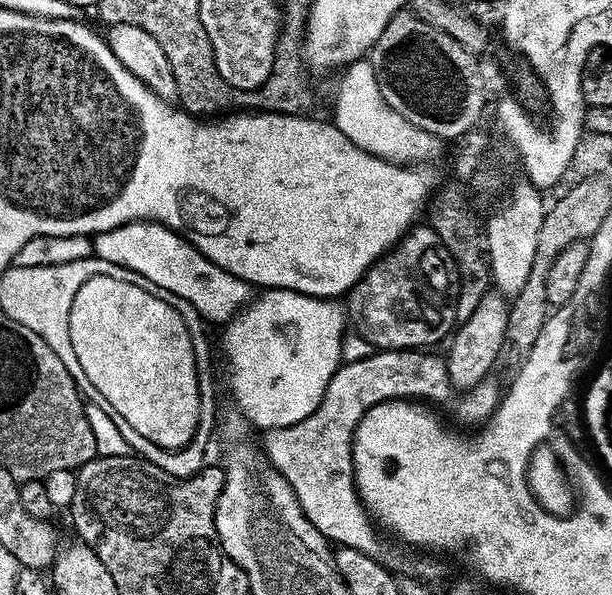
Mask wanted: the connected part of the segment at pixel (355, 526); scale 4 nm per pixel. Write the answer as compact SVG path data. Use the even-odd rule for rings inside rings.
M374 350L371 355L361 361L342 362L331 377L327 389L323 393L323 401L311 413L311 417L303 417L290 427L271 427L264 432L263 450L269 456L271 465L291 485L307 521L323 533L330 544L362 550L360 539L368 537L375 531L375 524L365 505L357 494L357 484L353 477L353 435L362 417L375 405L390 403L393 399L406 401L429 401L425 399L441 399L445 395L445 387L450 386L449 368L446 360L437 355L429 355L428 350L384 351Z

